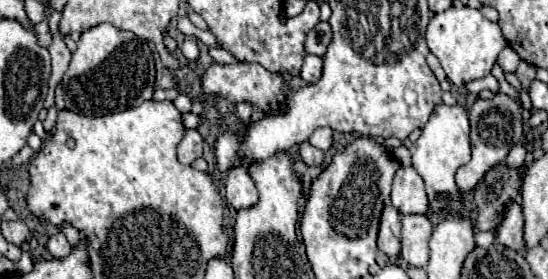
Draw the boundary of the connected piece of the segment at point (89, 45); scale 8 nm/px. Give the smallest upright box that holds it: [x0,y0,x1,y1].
[62,23,154,117]

